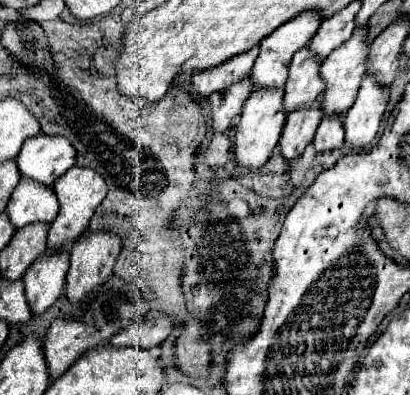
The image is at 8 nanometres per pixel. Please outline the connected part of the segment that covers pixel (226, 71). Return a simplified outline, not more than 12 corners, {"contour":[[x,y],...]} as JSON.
{"contour":[[259,44],[217,68],[193,72],[195,94],[209,96],[251,72]]}

